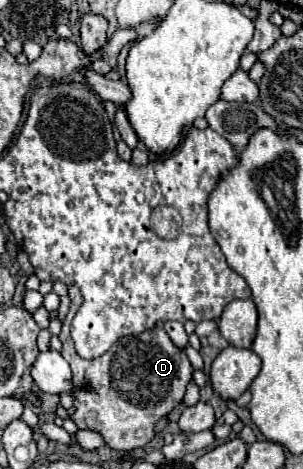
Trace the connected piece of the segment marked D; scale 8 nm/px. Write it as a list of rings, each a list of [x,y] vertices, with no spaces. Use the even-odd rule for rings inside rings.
[[[78,286],[68,288],[72,304],[70,310],[62,322],[62,356],[70,362],[70,368],[74,370],[74,382],[76,386],[92,384],[92,392],[78,390],[72,394],[76,412],[72,414],[72,420],[80,430],[92,430],[98,432],[106,446],[130,452],[136,448],[146,446],[154,438],[154,426],[160,418],[168,416],[176,404],[182,402],[186,384],[192,380],[192,364],[186,358],[184,350],[176,348],[168,334],[162,328],[146,330],[138,336],[122,338],[122,342],[116,342],[106,354],[94,360],[84,360],[76,354],[74,342],[70,338],[70,324],[76,314],[76,310],[82,304],[82,294]]]

